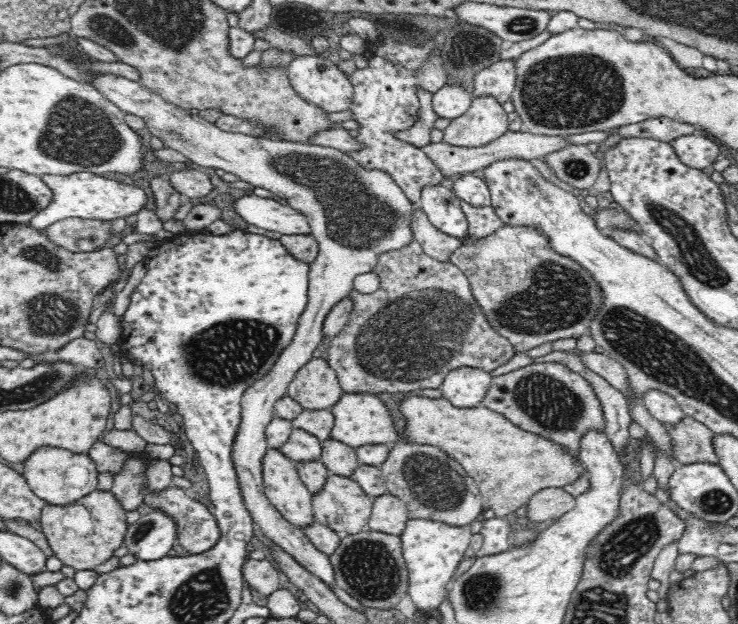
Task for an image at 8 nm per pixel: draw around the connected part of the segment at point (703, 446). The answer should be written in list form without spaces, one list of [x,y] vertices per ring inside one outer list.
[[[685,415],[684,418],[680,418],[680,422],[666,429],[666,433],[670,437],[673,460],[678,465],[694,462],[719,464],[712,445],[713,432],[705,424]]]

